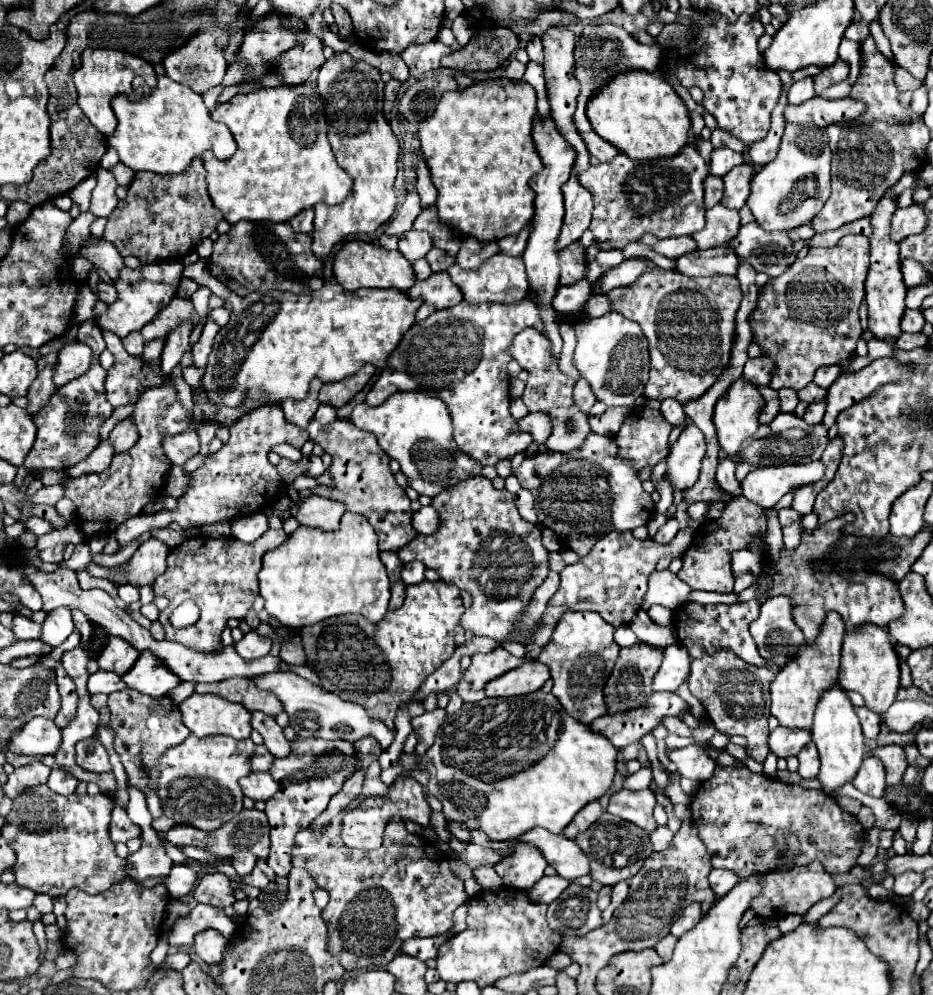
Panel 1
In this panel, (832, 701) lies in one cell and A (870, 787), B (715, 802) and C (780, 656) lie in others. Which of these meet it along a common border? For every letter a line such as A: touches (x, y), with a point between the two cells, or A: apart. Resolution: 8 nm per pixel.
A: touches (858, 769)
B: touches (826, 793)
C: apart

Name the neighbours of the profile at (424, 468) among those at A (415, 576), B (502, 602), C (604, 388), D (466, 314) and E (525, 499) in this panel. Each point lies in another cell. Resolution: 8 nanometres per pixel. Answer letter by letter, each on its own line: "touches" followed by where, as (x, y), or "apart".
A: apart
B: touches (457, 484)
C: apart
D: touches (447, 411)
E: apart

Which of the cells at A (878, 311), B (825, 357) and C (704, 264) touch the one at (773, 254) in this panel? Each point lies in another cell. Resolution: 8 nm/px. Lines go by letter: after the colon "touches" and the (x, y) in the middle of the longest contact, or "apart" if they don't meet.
A: apart
B: touches (780, 275)
C: touches (734, 251)

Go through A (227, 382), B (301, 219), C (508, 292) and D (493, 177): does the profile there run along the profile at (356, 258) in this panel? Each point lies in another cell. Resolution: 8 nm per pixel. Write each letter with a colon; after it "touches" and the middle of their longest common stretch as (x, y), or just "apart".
A: touches (372, 288)
B: apart
C: apart
D: apart

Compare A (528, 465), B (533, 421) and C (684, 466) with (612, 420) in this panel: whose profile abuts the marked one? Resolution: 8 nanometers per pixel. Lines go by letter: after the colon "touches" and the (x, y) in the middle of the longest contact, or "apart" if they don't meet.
A: touches (601, 434)
B: apart
C: apart

